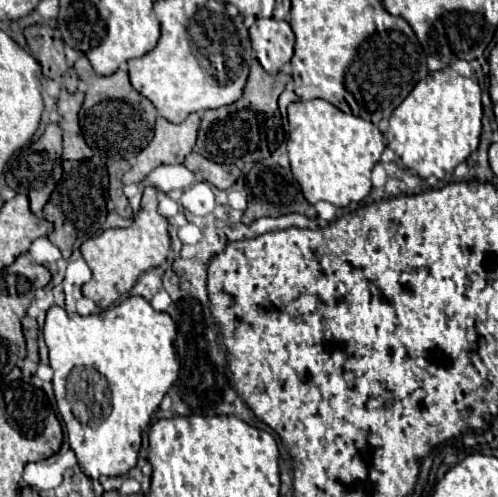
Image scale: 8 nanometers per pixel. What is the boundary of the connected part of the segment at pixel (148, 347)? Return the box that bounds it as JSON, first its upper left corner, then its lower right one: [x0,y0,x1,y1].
[43,297,179,479]

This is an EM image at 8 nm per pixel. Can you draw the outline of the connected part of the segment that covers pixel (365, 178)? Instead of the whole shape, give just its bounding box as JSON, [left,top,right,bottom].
[287,99,385,207]

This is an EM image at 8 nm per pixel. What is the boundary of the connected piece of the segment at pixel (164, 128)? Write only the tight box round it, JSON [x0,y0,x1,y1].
[123,113,200,185]

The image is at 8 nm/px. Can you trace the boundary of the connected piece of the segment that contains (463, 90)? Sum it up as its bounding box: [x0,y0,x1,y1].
[387,69,481,179]

